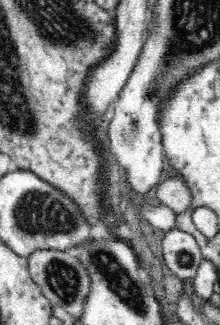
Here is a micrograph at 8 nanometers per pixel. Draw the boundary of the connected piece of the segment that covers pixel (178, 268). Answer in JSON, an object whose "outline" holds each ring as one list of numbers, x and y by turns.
{"outline":[[178,228,167,231,161,245,165,263,176,276,185,281,197,274,204,257,197,239,191,233]]}

